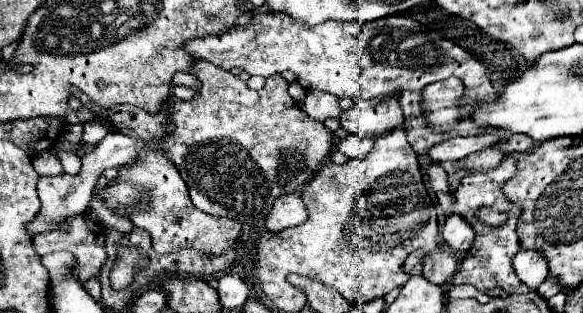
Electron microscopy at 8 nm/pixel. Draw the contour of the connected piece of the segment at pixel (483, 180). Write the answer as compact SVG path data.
M506 156L496 170L482 172L482 174L468 174L460 180L460 186L454 196L452 212L466 218L472 228L484 228L476 218L476 210L486 206L500 212L508 212L510 220L502 228L516 228L516 218L520 216L520 206L514 206L502 192L502 186L514 178L516 162L514 156Z

